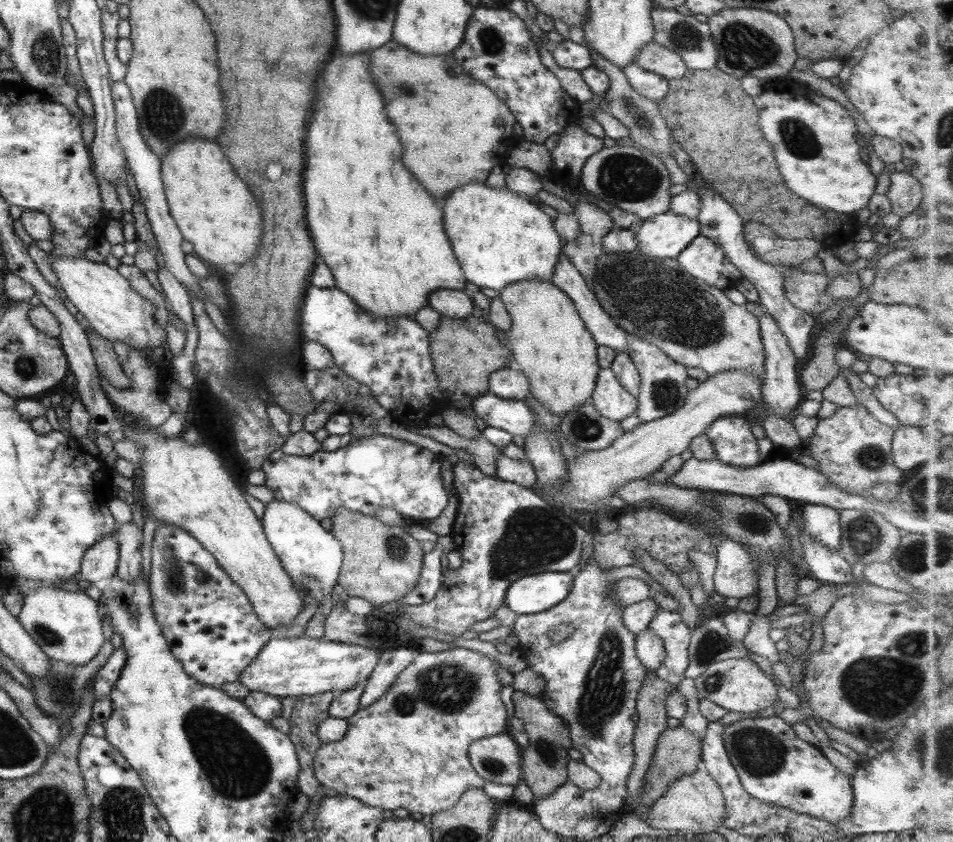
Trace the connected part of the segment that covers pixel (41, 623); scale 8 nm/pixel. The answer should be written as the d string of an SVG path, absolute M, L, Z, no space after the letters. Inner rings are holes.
M41 586L29 594L23 594L21 601L23 604L16 619L48 658L83 666L99 652L104 642L101 633L101 612L97 601L84 592Z

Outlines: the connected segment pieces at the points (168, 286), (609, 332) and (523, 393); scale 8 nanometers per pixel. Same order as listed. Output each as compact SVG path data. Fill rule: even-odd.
M155 268L157 280L171 305L172 312L176 315L183 324L194 326L193 313L191 303L189 303L189 294L175 278L173 274L169 274L165 268Z
M559 252L557 264L553 266L553 274L551 274L549 280L553 286L557 286L573 302L573 306L575 306L581 322L584 322L585 328L591 333L596 346L607 346L607 348L611 348L614 351L617 350L617 352L627 351L627 339L625 339L627 335L625 335L625 331L621 330L608 314L605 314L605 311L602 309L597 298L595 298L593 292L591 292L588 284L583 280L579 272L575 270L573 264L567 260L567 254Z
M509 364L489 373L487 392L505 400L525 400L529 396L527 377L517 364Z

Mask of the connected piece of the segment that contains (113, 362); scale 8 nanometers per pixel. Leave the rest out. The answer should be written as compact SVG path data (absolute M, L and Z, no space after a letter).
M89 326L85 327L84 330L87 333L87 340L89 341L98 374L101 374L107 380L107 384L111 384L113 388L123 390L131 386L131 380L121 371L119 357L113 352L111 342L107 342L99 334L91 332Z

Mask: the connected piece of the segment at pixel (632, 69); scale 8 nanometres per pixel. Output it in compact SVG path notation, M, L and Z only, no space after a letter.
M634 63L625 65L620 69L633 90L641 94L641 96L645 96L647 100L656 103L663 98L664 94L667 94L667 80L658 74L647 72Z

